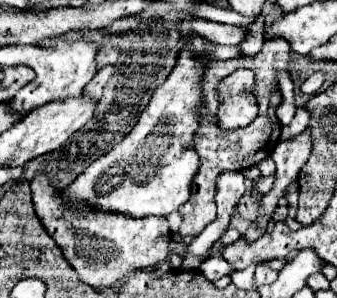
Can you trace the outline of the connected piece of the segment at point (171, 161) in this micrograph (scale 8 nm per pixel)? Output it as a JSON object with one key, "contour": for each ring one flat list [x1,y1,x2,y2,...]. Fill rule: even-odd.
{"contour":[[198,33,188,35,186,45,178,53,176,65,166,81,154,89,148,107,140,113,134,129,108,151,98,157,78,179,64,189,64,197,72,203,84,203,100,211,124,213,130,217,170,215,190,197,192,179,200,169,200,157,194,149,196,129,206,113,202,79,204,59,192,49,192,39]]}

